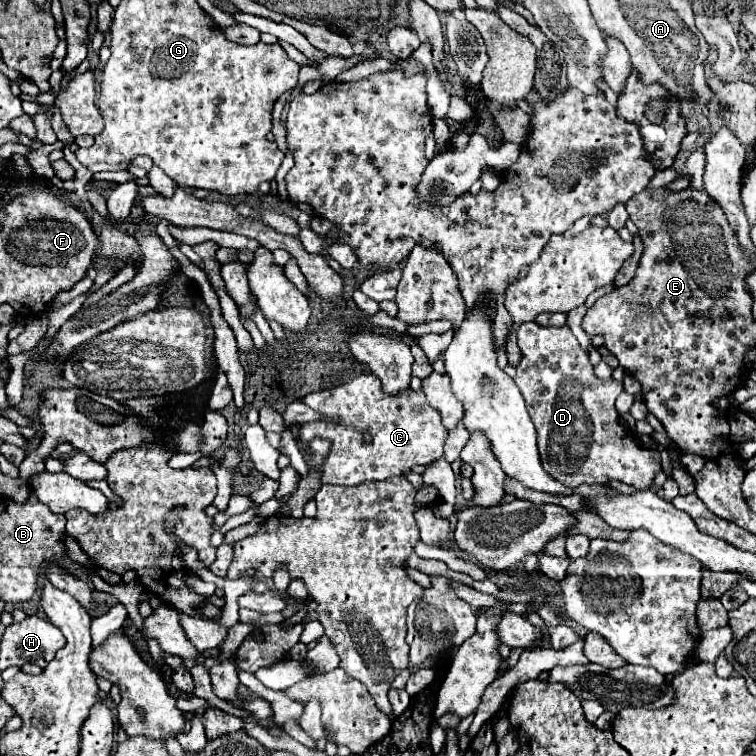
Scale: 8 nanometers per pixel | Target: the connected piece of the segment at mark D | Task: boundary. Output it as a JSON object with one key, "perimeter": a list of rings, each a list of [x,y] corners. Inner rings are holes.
{"perimeter":[[[534,321],[522,323],[518,327],[518,347],[522,351],[522,361],[516,367],[514,381],[522,391],[526,399],[526,409],[532,417],[532,423],[536,425],[538,449],[544,469],[566,485],[608,483],[608,479],[618,479],[632,487],[650,487],[652,479],[662,471],[662,465],[660,459],[654,459],[652,453],[640,447],[634,435],[618,423],[614,401],[620,391],[624,391],[624,385],[620,381],[604,381],[594,375],[588,353],[580,349],[570,327],[542,327]]]}

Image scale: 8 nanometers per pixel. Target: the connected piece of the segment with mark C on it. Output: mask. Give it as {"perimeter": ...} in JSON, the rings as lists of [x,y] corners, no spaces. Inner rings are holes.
{"perimeter":[[[364,373],[338,387],[308,393],[300,401],[324,417],[322,421],[300,423],[296,429],[308,467],[312,467],[314,457],[310,441],[314,437],[330,441],[330,451],[320,467],[322,483],[358,485],[362,481],[384,481],[386,477],[410,471],[414,465],[426,465],[442,457],[448,433],[440,423],[438,411],[430,409],[422,393],[412,389],[402,393],[402,397],[382,393],[382,385],[372,373]],[[366,435],[370,435],[370,441],[366,441]]]}

